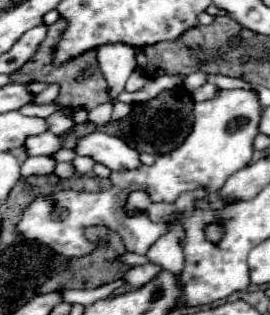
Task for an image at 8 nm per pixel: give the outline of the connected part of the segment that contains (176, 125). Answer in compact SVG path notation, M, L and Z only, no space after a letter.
M175 88L175 90L165 90L161 92L157 98L141 102L141 104L133 104L133 110L129 116L125 116L119 122L109 122L105 126L95 126L93 122L83 122L83 124L73 124L73 128L65 134L61 134L61 142L63 148L73 148L75 142L79 138L83 138L83 134L91 134L91 132L107 132L107 134L117 134L119 138L123 138L131 148L139 150L139 152L149 152L149 154L167 154L171 150L175 150L175 146L179 146L179 142L183 142L183 138L187 138L187 134L191 132L193 126L193 98L185 88Z

